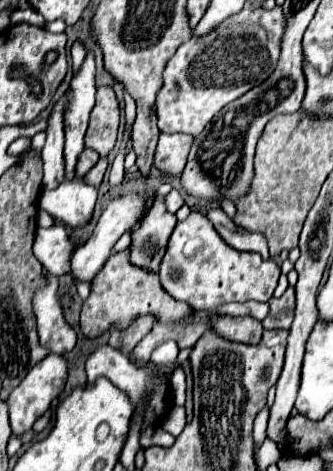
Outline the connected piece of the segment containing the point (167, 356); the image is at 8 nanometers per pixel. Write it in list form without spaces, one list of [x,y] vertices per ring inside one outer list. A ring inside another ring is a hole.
[[[164,341],[162,345],[158,345],[158,347],[152,351],[150,361],[160,363],[160,365],[172,365],[172,363],[176,361],[176,355],[178,355],[178,345],[176,345],[176,341]]]

